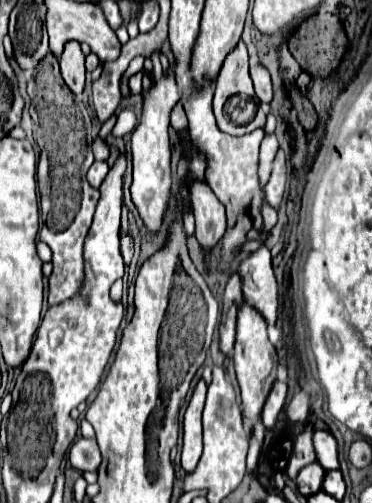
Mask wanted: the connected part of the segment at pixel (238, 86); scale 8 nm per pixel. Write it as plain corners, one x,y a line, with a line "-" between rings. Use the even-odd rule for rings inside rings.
240,41
224,59
224,65
218,73
216,79
216,91
214,91
214,115
216,121
222,127
230,127
228,131
232,131
232,135
244,135
250,133
254,127
262,127
264,121
252,121
246,127
238,127
234,125
234,119
226,113
226,101
232,95
246,95
246,97
254,97
254,87
252,87
252,79
248,73
248,49
246,43
-
226,119
226,123
224,123

